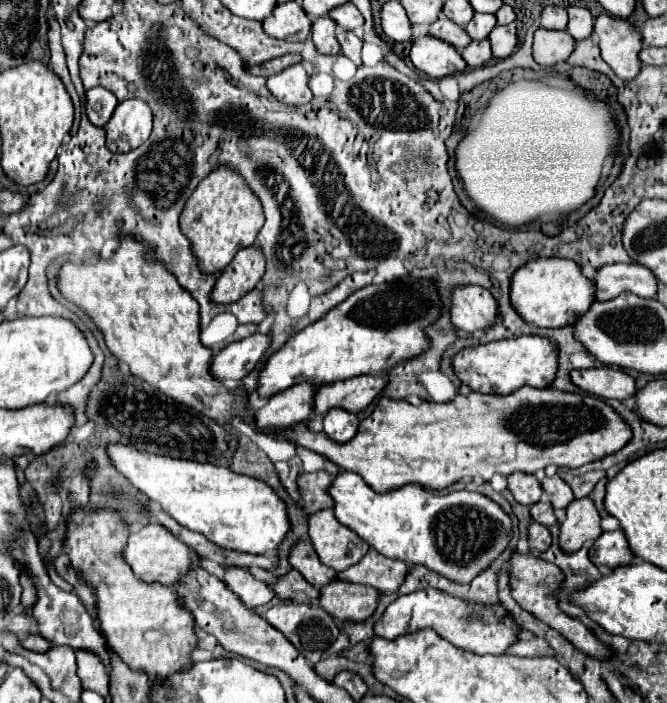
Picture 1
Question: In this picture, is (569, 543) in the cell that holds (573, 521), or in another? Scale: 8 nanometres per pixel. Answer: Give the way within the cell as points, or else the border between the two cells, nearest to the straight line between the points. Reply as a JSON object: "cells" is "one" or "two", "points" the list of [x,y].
{"cells":"one","points":[[568,527],[574,541]]}

